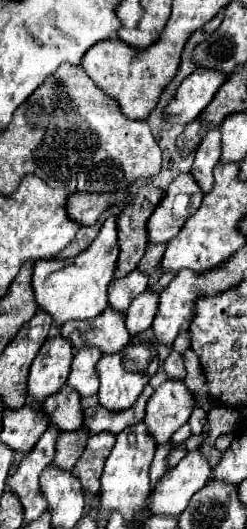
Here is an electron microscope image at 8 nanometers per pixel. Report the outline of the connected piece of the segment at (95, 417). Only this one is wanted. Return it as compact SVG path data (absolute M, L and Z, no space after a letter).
M148 385L138 401L126 409L126 411L110 411L110 409L104 409L102 405L98 407L88 407L86 413L84 413L84 423L88 425L90 429L90 435L96 435L96 433L102 433L102 431L110 431L110 433L120 433L122 429L130 427L130 425L136 425L144 419L144 411L146 411L146 401L148 397L154 393L154 389Z

